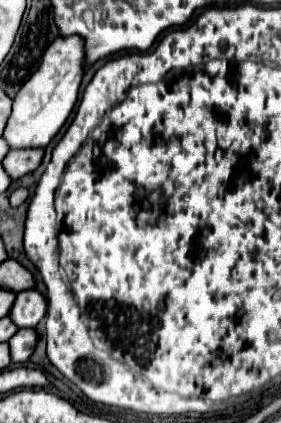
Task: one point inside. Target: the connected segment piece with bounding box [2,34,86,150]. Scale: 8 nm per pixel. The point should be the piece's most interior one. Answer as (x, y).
(43, 104)

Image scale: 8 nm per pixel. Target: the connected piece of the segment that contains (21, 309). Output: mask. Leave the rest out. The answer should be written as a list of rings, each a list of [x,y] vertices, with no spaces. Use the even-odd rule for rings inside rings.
[[[22,290],[10,308],[10,318],[18,328],[34,328],[46,314],[46,300],[38,290]]]

